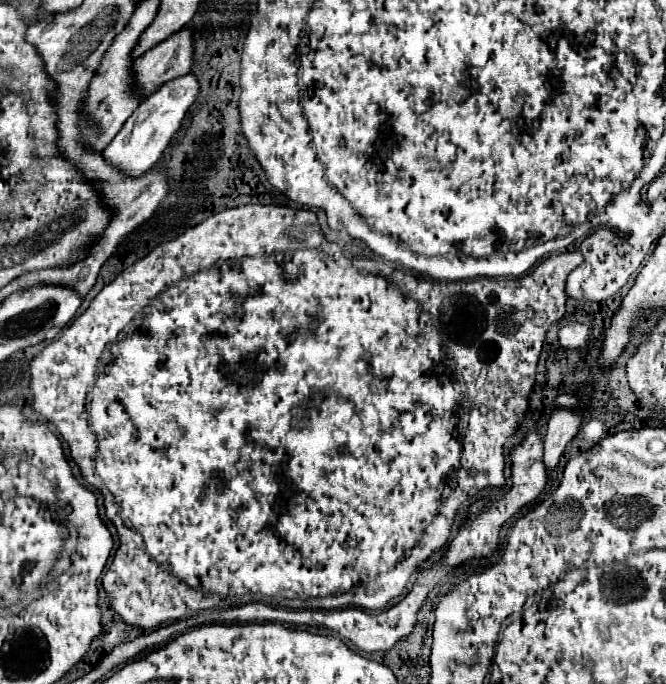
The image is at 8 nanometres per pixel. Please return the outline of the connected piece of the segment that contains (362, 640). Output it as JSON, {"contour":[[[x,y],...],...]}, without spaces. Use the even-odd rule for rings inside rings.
{"contour":[[[409,591],[405,599],[401,599],[397,605],[393,605],[387,611],[381,613],[371,613],[371,619],[365,611],[361,609],[345,609],[343,611],[343,637],[351,639],[351,643],[355,647],[359,647],[361,651],[389,651],[399,639],[407,637],[413,631],[413,625],[417,621],[417,611],[423,603],[423,599],[427,597],[427,591]]]}

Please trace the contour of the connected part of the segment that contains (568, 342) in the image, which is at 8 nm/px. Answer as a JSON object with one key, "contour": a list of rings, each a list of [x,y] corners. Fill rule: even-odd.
{"contour":[[[567,323],[559,329],[557,337],[561,346],[571,349],[583,349],[589,343],[590,329],[581,323]]]}

